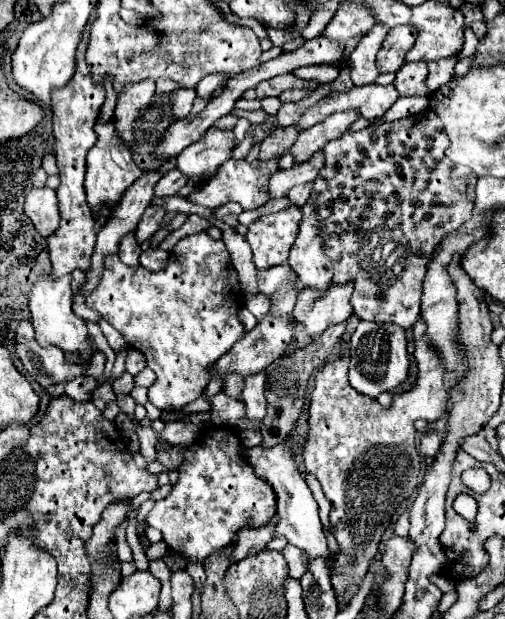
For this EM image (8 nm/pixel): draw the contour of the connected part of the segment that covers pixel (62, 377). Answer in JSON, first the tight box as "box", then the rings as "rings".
{"box":[16,322,106,386],"rings":[[[20,322],[16,330],[16,354],[22,360],[26,372],[42,386],[70,382],[76,376],[102,376],[106,356],[98,352],[88,368],[66,364],[64,354],[58,348],[40,348],[34,338],[34,328],[30,322]]]}

